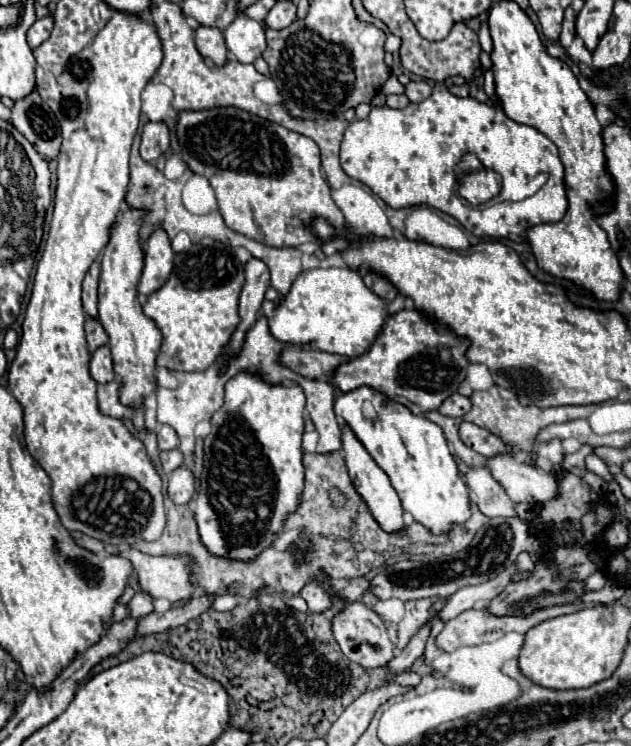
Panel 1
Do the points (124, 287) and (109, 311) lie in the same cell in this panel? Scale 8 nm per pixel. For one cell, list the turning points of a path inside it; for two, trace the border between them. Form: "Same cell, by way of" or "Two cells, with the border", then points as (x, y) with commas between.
Same cell, by way of (110, 306)

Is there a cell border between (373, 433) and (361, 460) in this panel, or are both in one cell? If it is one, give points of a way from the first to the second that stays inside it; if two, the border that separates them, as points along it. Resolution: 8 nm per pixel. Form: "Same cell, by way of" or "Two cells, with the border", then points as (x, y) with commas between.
Two cells, with the border (342, 425), (348, 426), (356, 435), (356, 438), (366, 447), (368, 454), (372, 456), (374, 462), (386, 472), (392, 486)

